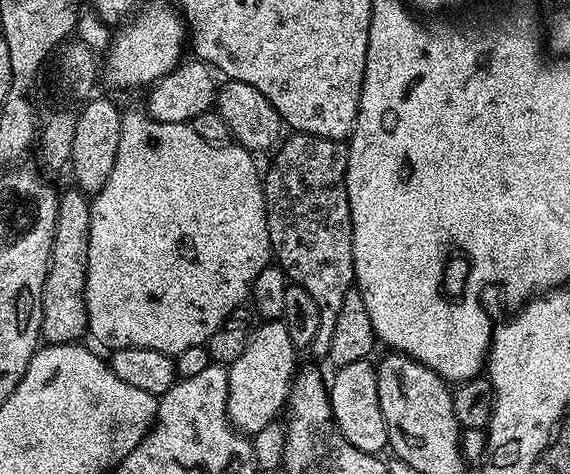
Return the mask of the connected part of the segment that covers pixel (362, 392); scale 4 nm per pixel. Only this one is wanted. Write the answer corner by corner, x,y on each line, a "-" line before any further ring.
373,360
357,361
339,365
333,370
334,378
328,381
330,406
334,425
338,433
352,443
359,451
381,454
390,444
384,411
380,411
380,391
378,390
378,370

